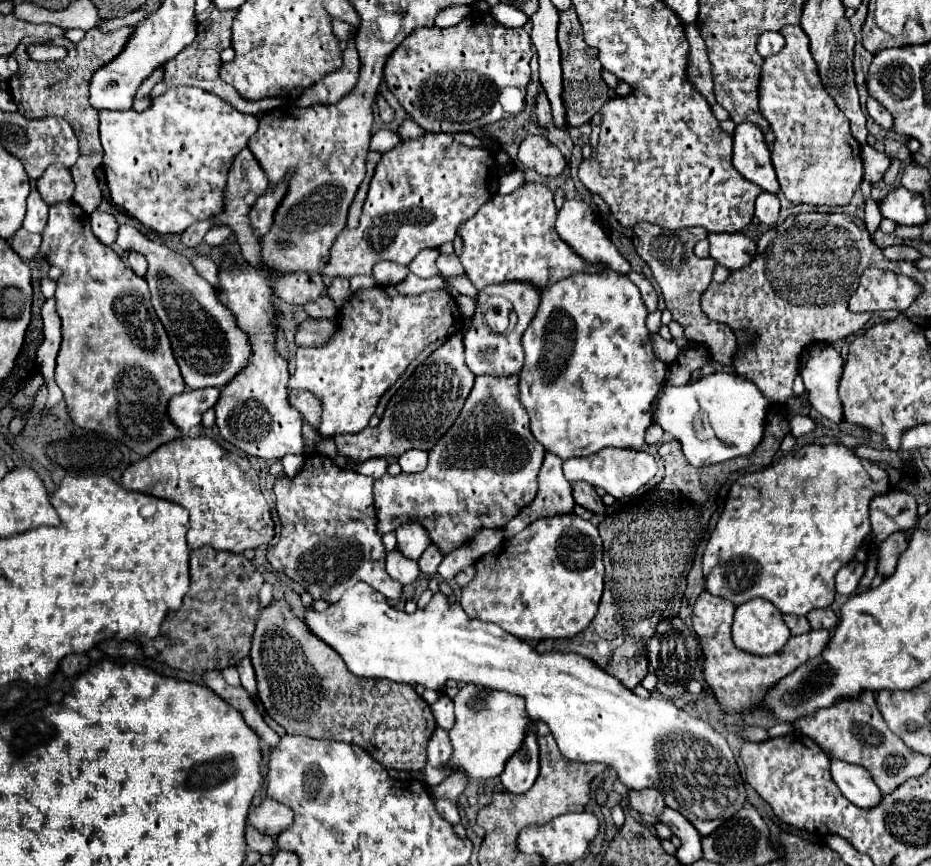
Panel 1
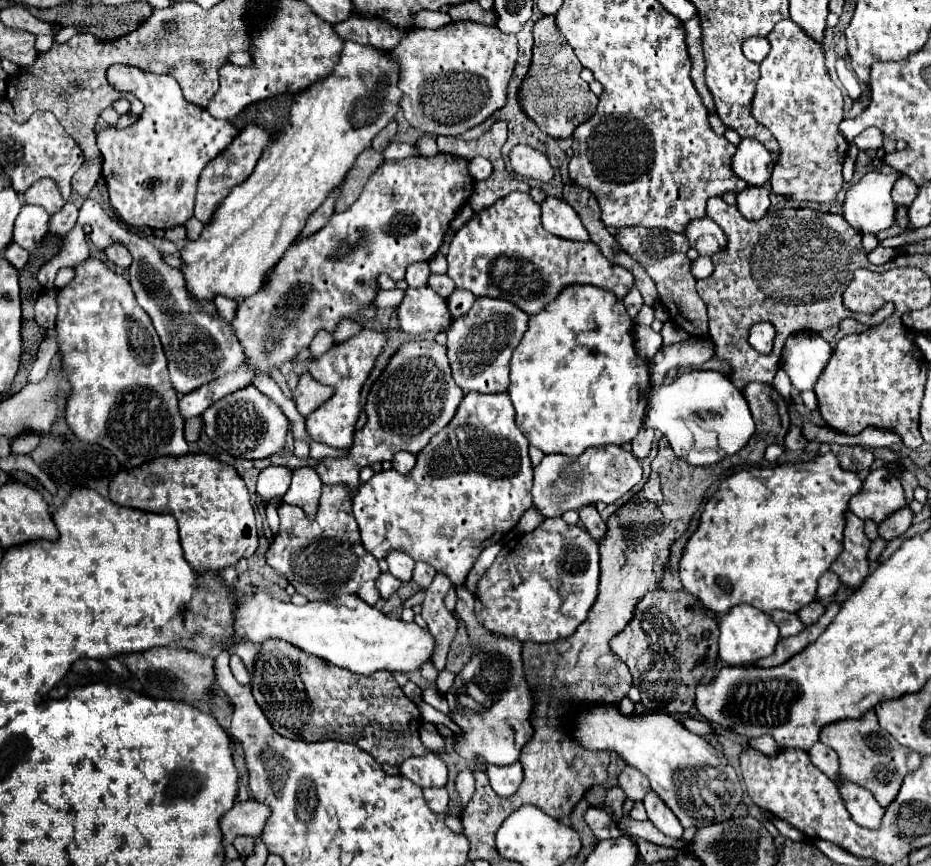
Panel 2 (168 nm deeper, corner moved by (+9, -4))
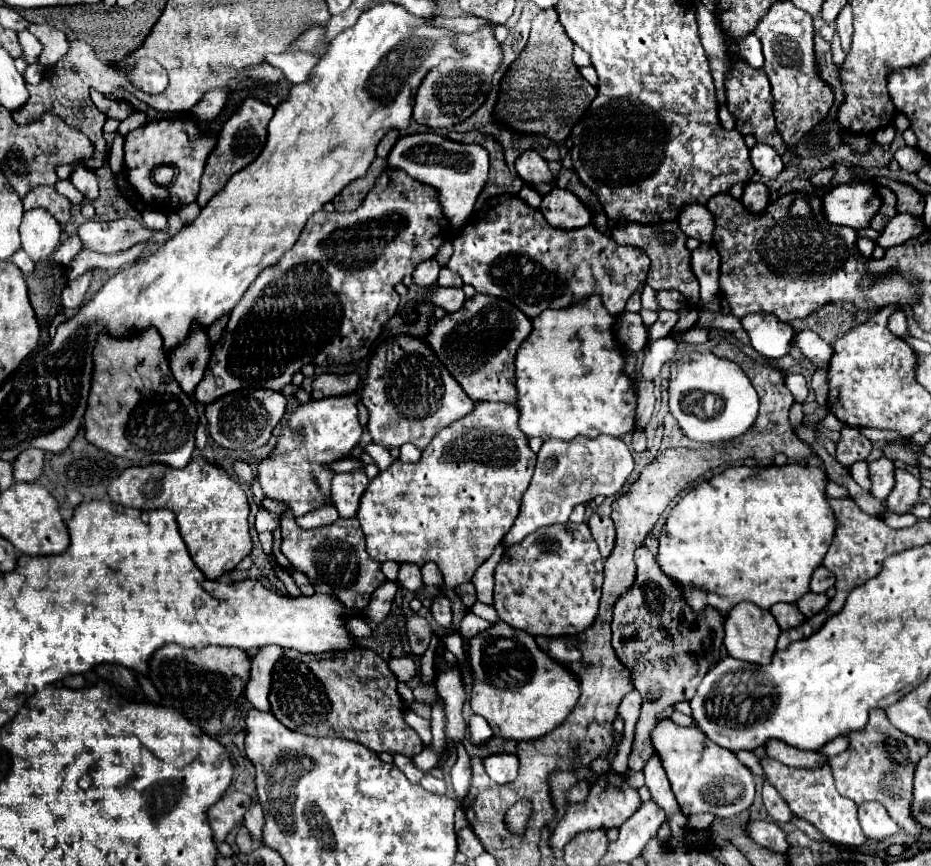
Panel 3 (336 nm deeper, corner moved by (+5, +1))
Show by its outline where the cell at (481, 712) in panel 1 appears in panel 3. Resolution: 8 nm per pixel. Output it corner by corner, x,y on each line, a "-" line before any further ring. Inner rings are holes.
501,620
471,638
467,652
475,678
471,708
485,716
501,738
517,742
541,738
557,728
579,700
579,678
545,654
531,634
513,630

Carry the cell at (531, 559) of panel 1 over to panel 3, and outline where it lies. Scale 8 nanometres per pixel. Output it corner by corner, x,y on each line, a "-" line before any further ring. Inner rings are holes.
555,524
539,528
523,542
505,550
495,570
493,608
515,630
531,636
575,636
587,630
597,616
603,584
603,558
587,524

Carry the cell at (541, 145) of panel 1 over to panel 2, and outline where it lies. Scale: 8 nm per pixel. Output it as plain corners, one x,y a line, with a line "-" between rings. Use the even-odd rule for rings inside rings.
515,145
509,153
513,173
517,173
523,179
529,181
551,181
553,179
553,167
541,151
529,147
529,145

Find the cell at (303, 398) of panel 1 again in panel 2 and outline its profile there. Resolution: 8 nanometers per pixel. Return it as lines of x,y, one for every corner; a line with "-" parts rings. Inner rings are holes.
301,375
299,377
299,385
293,391
293,401
297,405
297,411
307,417
311,415
319,405
323,405
329,397
333,395
333,389
327,385
317,383
313,377
309,375

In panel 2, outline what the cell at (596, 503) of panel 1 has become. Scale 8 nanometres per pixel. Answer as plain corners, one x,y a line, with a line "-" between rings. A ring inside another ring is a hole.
587,505
587,507
579,507
579,519
583,521
585,529
589,531
589,535
599,541
605,535
605,521
599,517
599,511
595,509
595,505

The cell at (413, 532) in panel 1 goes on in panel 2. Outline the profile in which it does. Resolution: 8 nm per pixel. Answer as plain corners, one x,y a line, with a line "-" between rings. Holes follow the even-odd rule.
389,551
387,565
389,565
389,573
393,573
397,579
401,579
405,583
411,579
415,561
405,551

